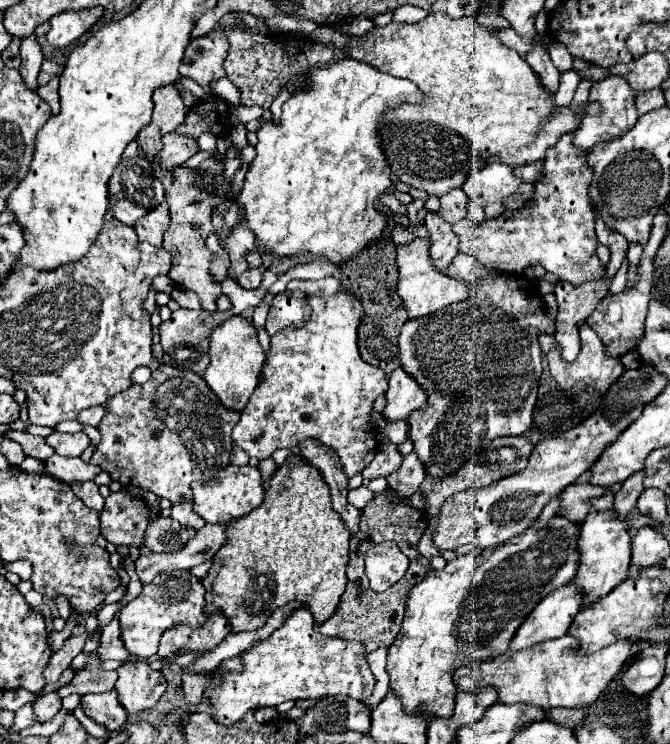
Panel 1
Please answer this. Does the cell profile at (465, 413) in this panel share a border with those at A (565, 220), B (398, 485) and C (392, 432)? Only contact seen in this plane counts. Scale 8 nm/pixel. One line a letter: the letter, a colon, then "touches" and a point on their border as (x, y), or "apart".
A: touches (486, 265)
B: touches (421, 462)
C: touches (408, 428)

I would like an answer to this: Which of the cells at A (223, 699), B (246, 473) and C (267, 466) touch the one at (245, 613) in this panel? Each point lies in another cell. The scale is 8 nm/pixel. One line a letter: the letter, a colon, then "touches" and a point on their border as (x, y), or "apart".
A: touches (311, 614)
B: touches (253, 509)
C: touches (271, 477)

